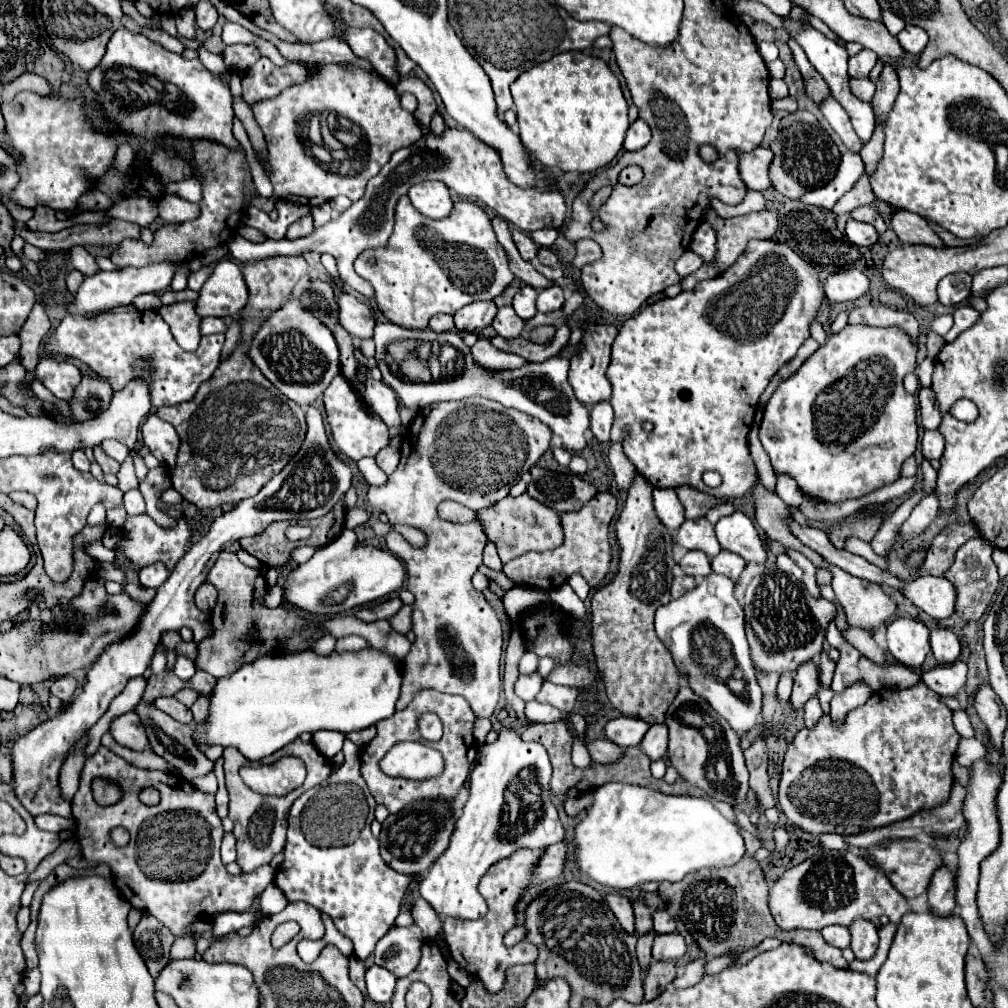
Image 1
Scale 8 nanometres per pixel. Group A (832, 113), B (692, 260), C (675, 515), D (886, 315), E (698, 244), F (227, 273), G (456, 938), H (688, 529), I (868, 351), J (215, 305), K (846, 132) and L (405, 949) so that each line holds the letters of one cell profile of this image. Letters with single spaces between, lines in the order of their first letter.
A K
B
C
D
E
F J
G
H
I
L

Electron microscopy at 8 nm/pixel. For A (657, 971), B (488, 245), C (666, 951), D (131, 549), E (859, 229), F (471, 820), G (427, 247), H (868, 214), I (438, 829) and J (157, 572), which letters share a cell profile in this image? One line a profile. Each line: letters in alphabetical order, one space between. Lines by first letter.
A
B G
C
D
E
F
H
I
J

